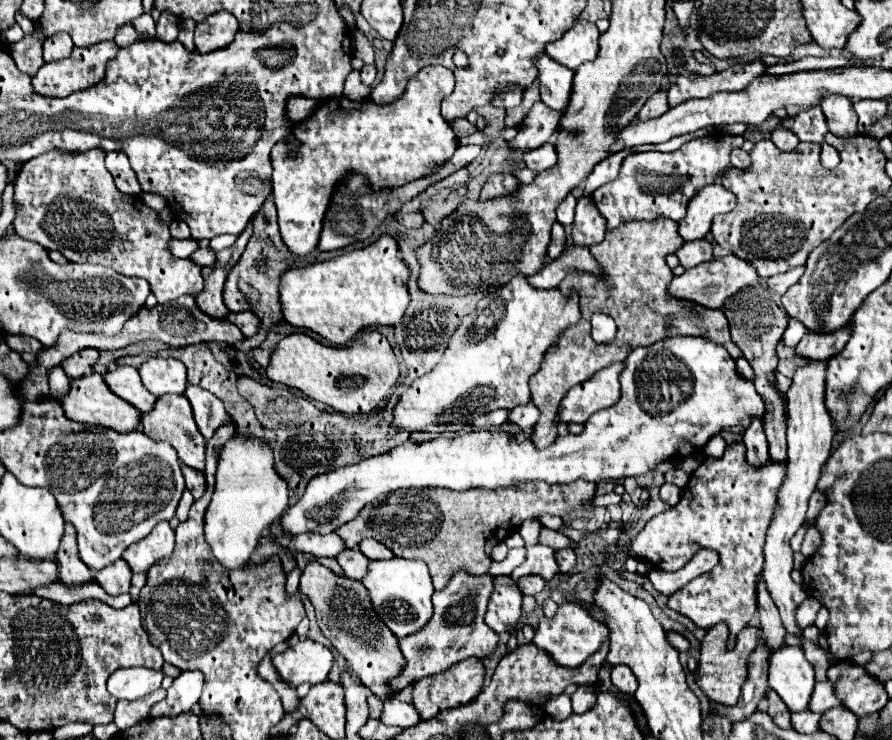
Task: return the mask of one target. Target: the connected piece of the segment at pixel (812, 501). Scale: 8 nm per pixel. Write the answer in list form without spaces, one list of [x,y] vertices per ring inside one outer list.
[[[815,490],[811,494],[811,498],[809,498],[809,510],[807,510],[807,524],[813,524],[815,518],[819,516],[819,512],[823,510],[823,504],[827,500],[825,496],[827,496],[827,492],[823,492],[823,490]]]

